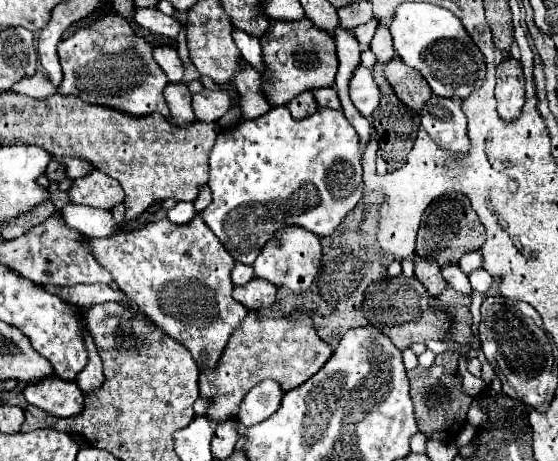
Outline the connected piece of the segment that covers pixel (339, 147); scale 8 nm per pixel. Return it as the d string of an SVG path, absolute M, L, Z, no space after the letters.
M341 25L335 27L333 39L337 45L337 59L339 59L337 93L339 93L345 115L341 111L321 107L305 119L293 119L289 109L273 107L259 119L243 121L235 125L233 131L221 131L217 135L217 141L209 157L209 167L211 167L209 187L213 191L213 203L201 213L201 217L211 227L211 231L221 239L221 243L225 245L225 249L231 253L231 257L237 263L253 265L265 241L269 241L275 229L281 229L285 225L305 227L319 237L331 235L341 225L345 215L353 211L353 207L363 197L359 141L363 147L369 141L373 141L373 123L371 119L363 117L355 109L349 97L349 81L361 63L361 49L359 49L359 41L355 39L353 31Z

